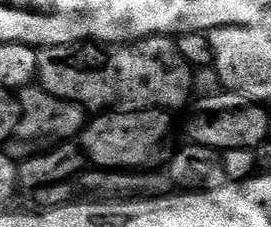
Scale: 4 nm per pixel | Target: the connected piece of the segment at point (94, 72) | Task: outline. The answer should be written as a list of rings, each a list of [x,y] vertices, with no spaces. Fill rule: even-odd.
[[[148,37],[130,43],[67,43],[64,47],[44,47],[37,61],[38,86],[53,97],[75,103],[91,113],[108,109],[168,109],[179,107],[193,95],[193,69],[181,57],[171,37]]]

